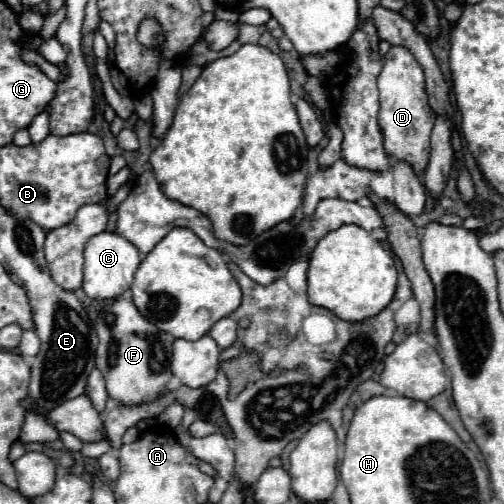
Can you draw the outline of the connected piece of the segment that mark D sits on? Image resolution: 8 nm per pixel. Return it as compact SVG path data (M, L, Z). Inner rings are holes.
M392 46L384 58L386 62L378 76L378 124L382 128L386 154L394 160L406 160L406 164L410 164L418 176L424 176L424 170L430 160L430 132L434 126L434 110L428 104L424 72L416 58L402 46Z

